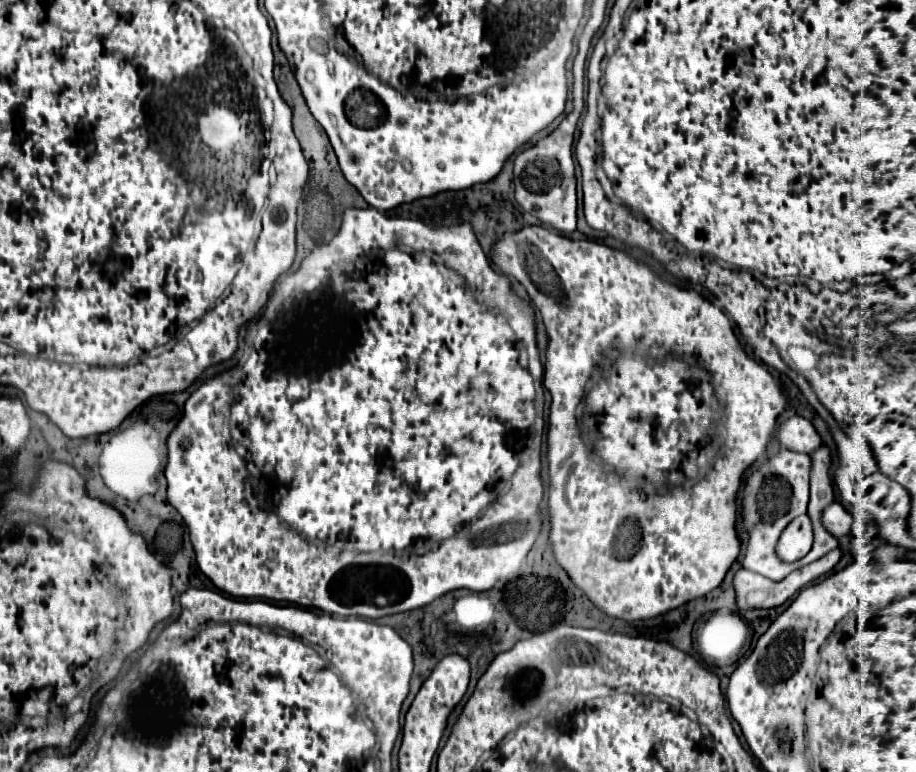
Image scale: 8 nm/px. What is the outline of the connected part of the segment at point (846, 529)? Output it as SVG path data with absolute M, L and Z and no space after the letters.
M839 502L831 504L831 506L825 508L825 512L823 512L823 524L825 524L825 528L827 528L833 536L837 536L837 538L849 536L849 534L853 532L853 522L855 522L853 514L851 514L843 504L839 504Z

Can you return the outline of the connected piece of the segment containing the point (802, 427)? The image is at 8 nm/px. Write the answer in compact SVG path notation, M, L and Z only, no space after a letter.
M793 416L785 422L781 422L781 426L777 430L777 438L785 448L789 448L793 452L803 452L803 454L811 454L811 452L815 452L815 448L819 448L823 444L823 440L817 434L817 430L813 428L813 424L801 416Z

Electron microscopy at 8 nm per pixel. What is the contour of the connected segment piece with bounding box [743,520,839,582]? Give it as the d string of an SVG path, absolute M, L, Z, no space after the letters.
M771 520L771 524L769 522L761 524L759 530L749 530L749 544L747 544L743 568L753 570L775 582L783 580L789 572L803 568L805 564L825 556L839 544L837 540L833 540L833 542L829 542L829 546L815 546L815 552L809 552L809 556L805 556L797 562L781 562L781 560L773 560L773 540L769 540L765 536L773 536L773 520Z

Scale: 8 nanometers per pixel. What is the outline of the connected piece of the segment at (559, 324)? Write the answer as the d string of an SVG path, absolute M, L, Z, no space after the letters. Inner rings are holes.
M525 226L525 228L521 228L521 230L517 230L517 232L509 232L509 234L503 234L503 236L501 236L501 238L497 238L497 242L495 242L495 244L493 244L493 246L491 246L491 260L493 260L493 264L495 264L495 266L497 266L497 268L499 268L499 270L501 270L501 274L505 274L505 276L511 276L511 274L513 274L513 278L515 278L515 280L519 280L519 282L521 282L521 284L523 284L523 286L525 286L525 290L527 290L527 296L529 296L529 304L531 304L531 306L533 306L533 310L535 310L535 314L537 314L537 316L539 316L539 318L541 318L541 320L543 320L543 324L545 324L545 328L547 328L547 364L545 364L545 376L543 376L543 386L545 386L545 388L547 388L547 390L549 390L549 392L551 392L551 414L549 414L549 432L547 432L547 462L549 462L549 500L547 500L547 508L549 508L549 522L551 522L551 530L549 530L549 544L551 544L551 546L553 546L553 554L555 554L555 558L557 558L557 564L559 564L559 566L561 566L561 568L563 568L563 570L565 570L565 572L567 572L567 574L569 574L569 576L571 576L571 582L573 582L573 584L575 584L575 586L577 586L577 588L579 588L579 590L583 590L583 594L585 594L585 596L587 596L587 598L589 598L589 600L591 600L591 602L593 602L593 604L595 604L595 608L599 608L599 610L601 610L601 612L603 612L603 614L607 614L607 616L609 616L609 618L619 618L619 620L627 620L627 622L635 622L635 620L649 620L649 618L655 618L655 616L657 616L657 614L659 614L659 616L661 616L661 614L665 614L665 612L669 612L669 610L675 610L675 608L679 608L679 606L683 606L683 604L687 604L687 602L691 602L691 600L695 600L695 598L701 598L701 596L705 596L705 594L709 594L709 592L711 592L711 590L715 590L715 588L717 588L717 586L719 586L719 584L721 584L721 582L723 582L723 578L725 578L725 574L727 574L727 570L729 570L729 568L731 568L731 564L733 564L733 562L735 562L735 560L737 560L737 556L739 556L739 552L741 552L741 540L739 540L739 536L737 536L737 530L735 530L735 520L737 520L737 492L739 492L739 488L741 488L741 482L743 482L743 474L745 474L745 472L747 472L747 470L749 470L749 468L751 468L751 466L753 466L753 464L757 464L757 462L759 462L759 460L761 460L761 458L763 458L763 456L765 456L765 452L767 452L767 446L769 446L769 440L771 440L771 436L773 436L773 434L775 434L775 430L777 430L777 420L779 420L779 416L781 416L781 414L783 414L783 412L785 412L785 404L787 404L787 402L785 402L785 396L783 396L783 392L781 392L781 386L779 386L779 382L777 382L777 380L775 380L775 378L773 378L773 376L771 376L771 372L769 372L769 370L767 370L767 368L765 368L765 366L763 366L763 364L761 364L761 362L757 362L757 360L753 360L753 358L749 358L749 356L747 356L747 354L745 354L745 350L743 350L743 346L741 346L741 342L739 342L739 340L737 340L737 336L735 336L735 332L733 332L733 326L731 326L731 322L729 322L729 318L727 318L727 316L725 316L725 314L723 314L723 310L721 310L721 308L717 308L717 306L715 306L715 304L713 304L713 302L709 302L709 300L707 300L707 298L705 298L705 296L701 296L701 294L699 294L699 292L697 292L697 290L693 290L693 288L681 288L681 286L677 286L677 284L671 284L671 282L667 282L667 280L663 280L663 278L661 278L661 276L659 276L659 274L657 274L657 272L655 272L655 270L653 270L653 268L651 268L651 266L647 266L647 264L643 264L643 262L639 262L639 260L635 260L635 258L633 258L633 256L629 256L629 254L627 254L627 252L623 252L623 250L615 250L615 248L609 248L609 246L605 246L605 244L599 244L599 242L593 242L593 240L571 240L571 238L567 238L567 236L561 236L561 234L559 234L559 232L553 232L553 228L549 228L549 226ZM653 344L663 344L663 346L665 346L665 350L669 350L669 352L673 352L673 354L669 354L669 356L665 356L665 358L661 358L661 360L659 360L659 362L651 362L651 364L647 364L647 360L645 360L645 354L647 354L647 352L649 352L649 348L651 348L651 346L653 346ZM693 358L699 358L699 362L697 362L697 364L695 364L695 362L693 362ZM603 364L607 364L607 366L609 366L609 368L607 368L607 376L603 376ZM627 524L631 524L631 526L635 526L635 536L625 536L625 534L623 534L623 532L621 532L621 528L623 528L623 526L627 526Z

